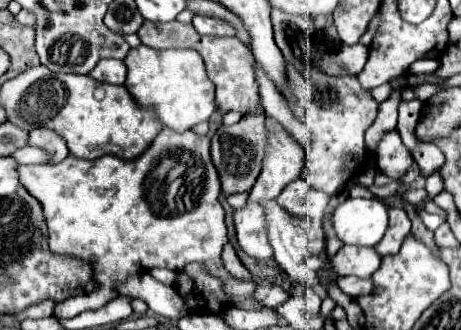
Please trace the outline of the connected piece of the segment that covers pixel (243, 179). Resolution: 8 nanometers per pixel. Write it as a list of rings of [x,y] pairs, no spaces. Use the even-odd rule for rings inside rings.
[[[246,114],[232,126],[220,126],[212,136],[212,162],[222,182],[222,198],[250,192],[262,170],[262,160],[268,146],[268,128],[264,114]]]

